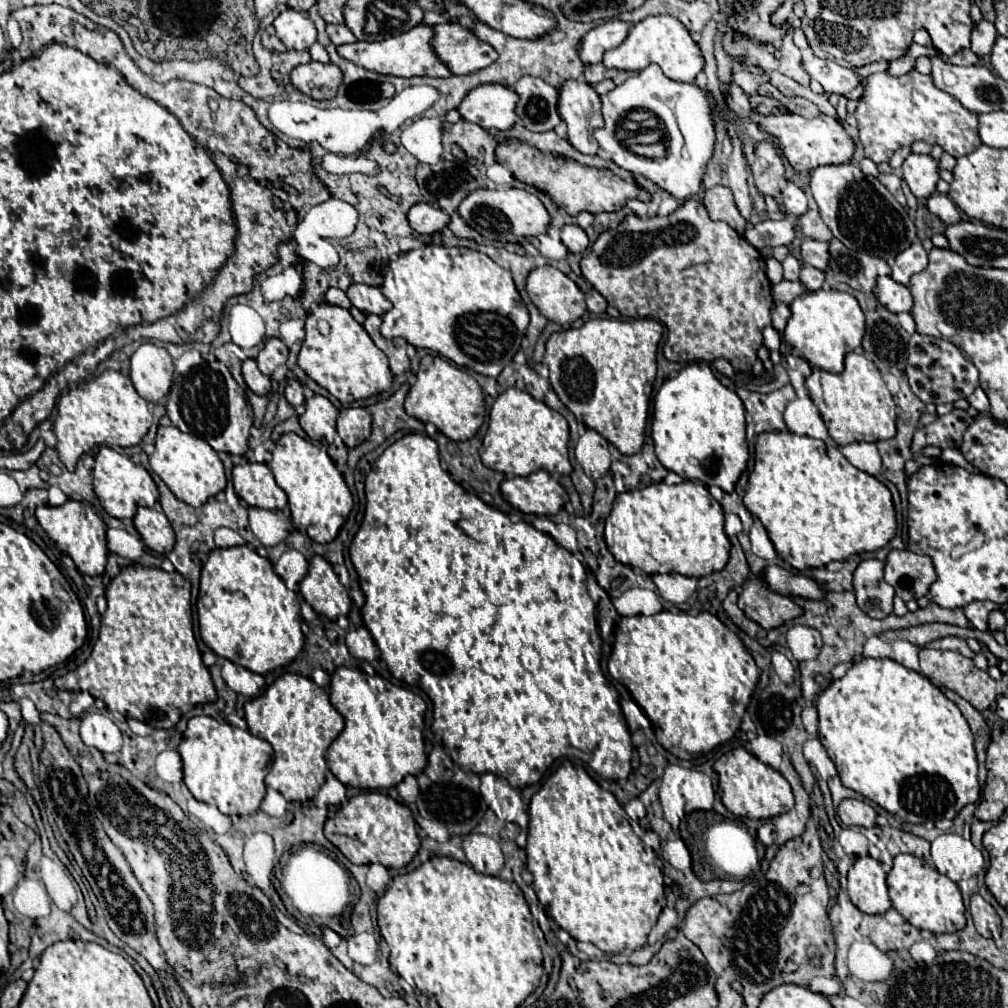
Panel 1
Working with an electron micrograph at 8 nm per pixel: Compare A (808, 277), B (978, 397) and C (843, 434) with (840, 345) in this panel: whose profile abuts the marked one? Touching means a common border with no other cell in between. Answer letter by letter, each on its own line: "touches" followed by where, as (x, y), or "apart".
A: touches (813, 290)
B: apart
C: touches (834, 372)

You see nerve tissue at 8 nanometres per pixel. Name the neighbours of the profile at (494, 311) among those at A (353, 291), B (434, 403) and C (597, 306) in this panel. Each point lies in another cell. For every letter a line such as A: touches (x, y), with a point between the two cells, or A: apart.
A: touches (388, 299)
B: touches (453, 362)
C: apart

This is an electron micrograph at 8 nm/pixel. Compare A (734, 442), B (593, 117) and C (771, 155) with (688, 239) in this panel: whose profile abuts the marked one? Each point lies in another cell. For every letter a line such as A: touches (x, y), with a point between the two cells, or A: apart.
A: touches (698, 361)
B: apart
C: apart

